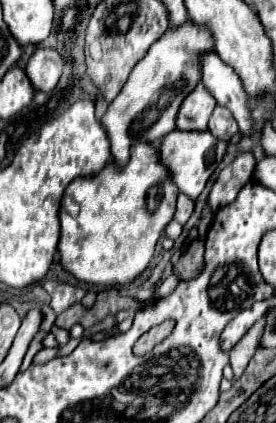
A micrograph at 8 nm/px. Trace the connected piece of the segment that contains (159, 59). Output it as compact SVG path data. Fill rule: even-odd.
M187 20L181 26L169 28L137 62L137 66L131 70L131 76L119 96L109 104L105 116L101 118L101 124L107 130L109 142L111 142L111 156L119 166L125 166L129 160L129 150L135 138L159 144L163 136L167 136L171 130L175 130L175 118L179 112L181 102L185 96L201 82L201 54L207 54L213 50L213 38L207 26L193 24ZM161 96L167 96L167 104L161 108L159 100Z

